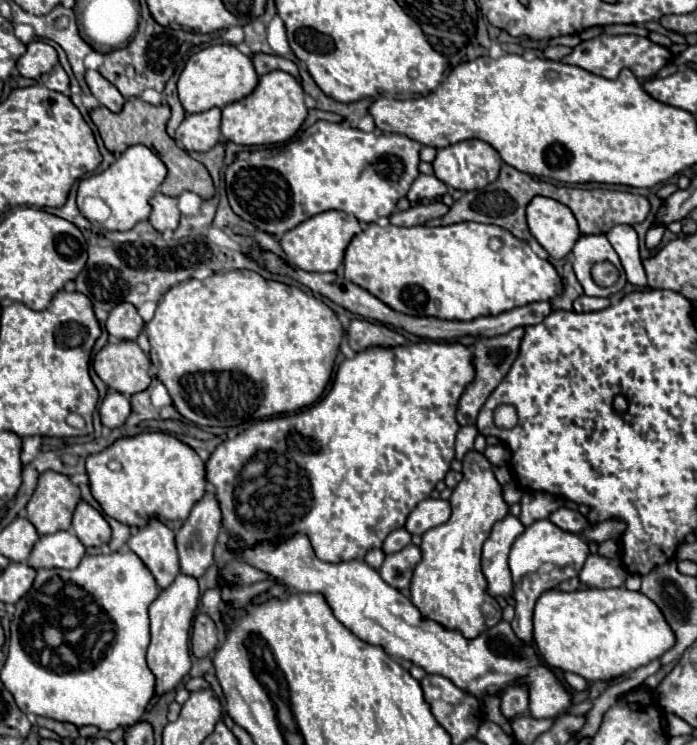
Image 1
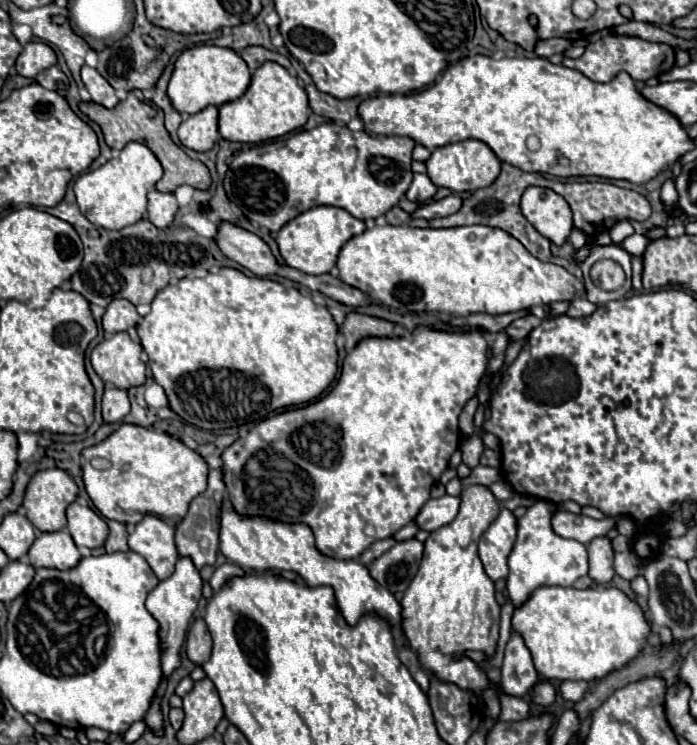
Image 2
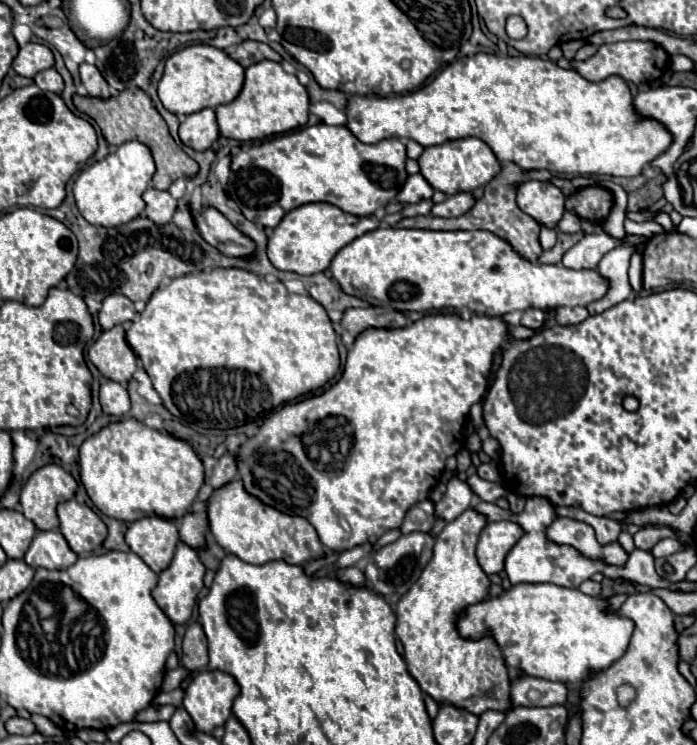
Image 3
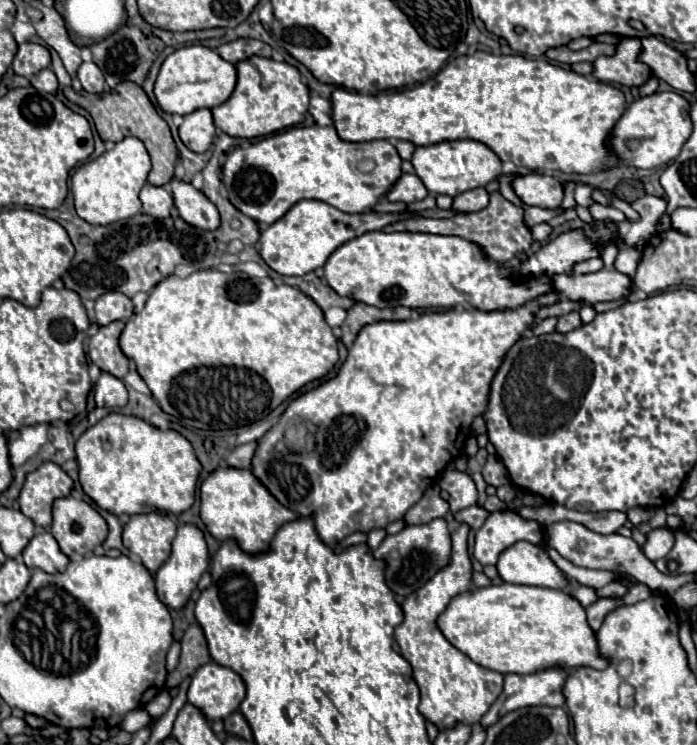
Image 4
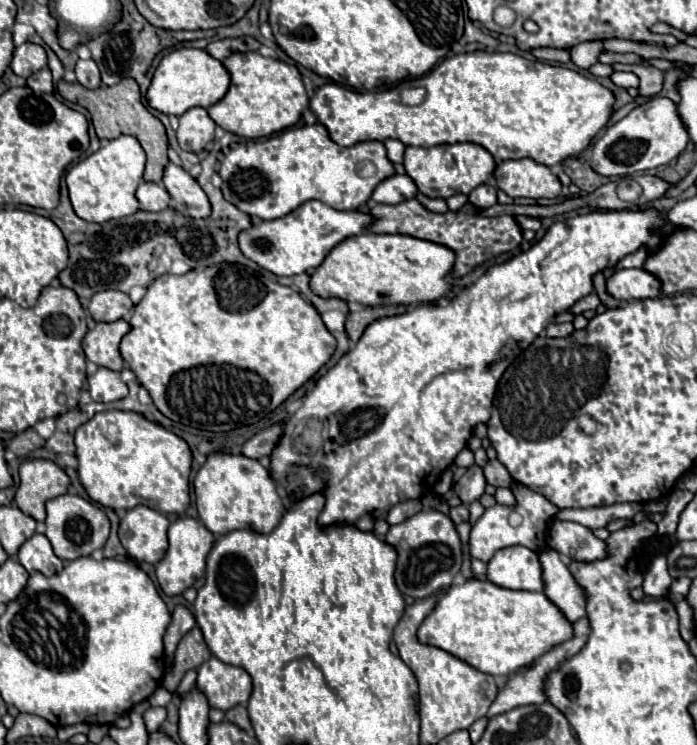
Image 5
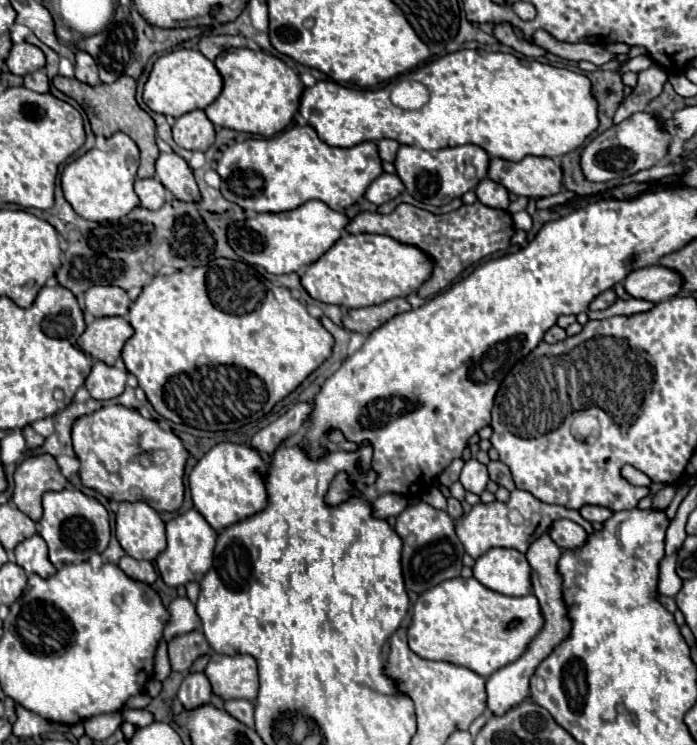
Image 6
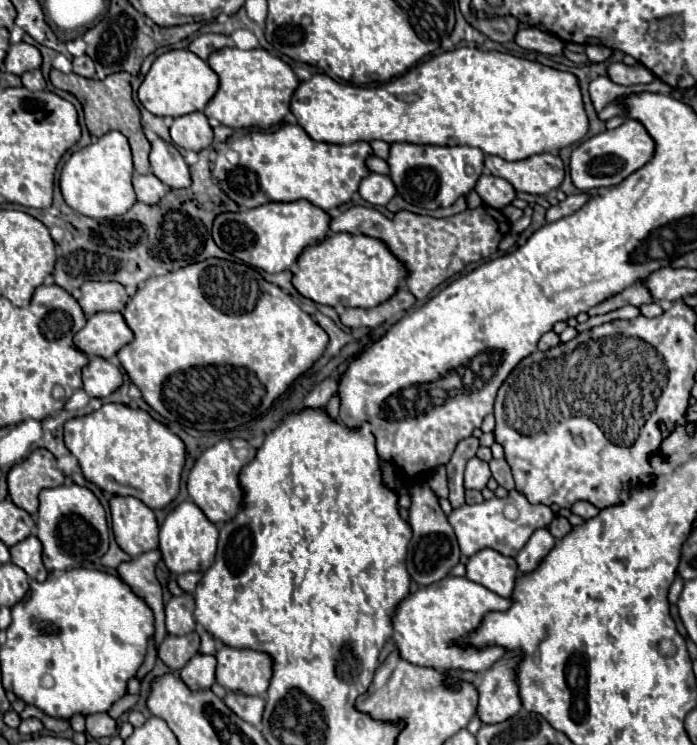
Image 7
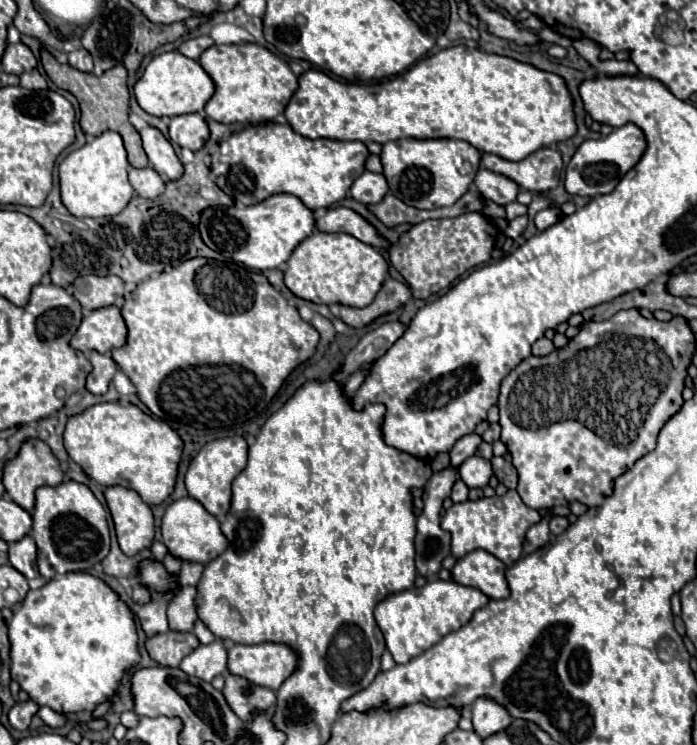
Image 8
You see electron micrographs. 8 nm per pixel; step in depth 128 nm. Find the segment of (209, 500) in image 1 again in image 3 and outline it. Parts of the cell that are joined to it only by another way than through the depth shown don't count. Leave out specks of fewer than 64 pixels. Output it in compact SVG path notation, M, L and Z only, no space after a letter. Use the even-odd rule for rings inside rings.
M228 454L228 456L222 456L218 460L218 464L214 466L214 472L210 476L210 486L212 490L218 490L222 488L224 484L230 484L238 480L238 468L236 468L236 456ZM206 508L200 512L188 512L182 518L182 526L178 530L180 542L184 542L186 546L190 546L194 550L206 548L208 530L210 530L210 524L208 524L208 516L206 516Z

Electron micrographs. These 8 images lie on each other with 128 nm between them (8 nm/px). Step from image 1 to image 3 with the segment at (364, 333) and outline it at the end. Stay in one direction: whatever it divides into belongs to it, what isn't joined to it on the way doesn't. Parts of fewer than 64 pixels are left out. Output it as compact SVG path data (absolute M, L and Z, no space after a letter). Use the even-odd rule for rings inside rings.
M350 308L342 318L342 344L350 350L356 336L368 328L404 328L406 316L390 308Z

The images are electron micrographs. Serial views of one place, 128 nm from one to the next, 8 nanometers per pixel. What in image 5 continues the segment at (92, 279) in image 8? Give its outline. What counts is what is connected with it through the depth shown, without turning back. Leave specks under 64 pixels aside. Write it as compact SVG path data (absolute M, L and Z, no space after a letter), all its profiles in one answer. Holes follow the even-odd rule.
M104 290L92 296L88 312L96 322L114 322L120 318L128 318L134 304L128 294L120 290Z

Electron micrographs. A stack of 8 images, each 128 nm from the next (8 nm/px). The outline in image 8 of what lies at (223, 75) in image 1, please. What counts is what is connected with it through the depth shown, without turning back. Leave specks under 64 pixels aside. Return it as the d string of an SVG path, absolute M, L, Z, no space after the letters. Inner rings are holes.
M178 50L164 52L160 56L154 56L152 62L146 66L142 78L134 86L134 96L142 110L154 116L180 116L180 114L192 114L202 112L210 96L214 94L214 82L206 74L206 70L200 66L198 60L186 58Z

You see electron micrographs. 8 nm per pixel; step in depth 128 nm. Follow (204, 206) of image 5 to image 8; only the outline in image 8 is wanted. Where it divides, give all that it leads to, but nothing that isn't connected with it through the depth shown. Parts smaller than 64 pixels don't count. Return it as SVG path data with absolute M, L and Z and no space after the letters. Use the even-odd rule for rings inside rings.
M146 126L144 130L140 130L142 142L144 142L144 150L148 154L150 166L168 180L178 180L184 174L184 166L178 160L172 144L162 136L160 130Z

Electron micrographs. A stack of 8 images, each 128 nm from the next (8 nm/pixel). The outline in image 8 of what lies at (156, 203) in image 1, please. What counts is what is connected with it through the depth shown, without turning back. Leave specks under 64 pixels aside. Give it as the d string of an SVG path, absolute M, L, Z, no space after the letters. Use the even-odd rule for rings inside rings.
M130 168L130 184L142 198L156 198L164 192L164 178L152 168Z

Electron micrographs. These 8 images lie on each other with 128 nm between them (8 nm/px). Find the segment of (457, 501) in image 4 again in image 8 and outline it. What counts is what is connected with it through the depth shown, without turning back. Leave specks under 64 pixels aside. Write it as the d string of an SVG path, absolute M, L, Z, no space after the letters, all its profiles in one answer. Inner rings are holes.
M470 456L462 466L460 466L460 478L468 488L484 488L492 476L492 466L490 460L480 458L480 456Z

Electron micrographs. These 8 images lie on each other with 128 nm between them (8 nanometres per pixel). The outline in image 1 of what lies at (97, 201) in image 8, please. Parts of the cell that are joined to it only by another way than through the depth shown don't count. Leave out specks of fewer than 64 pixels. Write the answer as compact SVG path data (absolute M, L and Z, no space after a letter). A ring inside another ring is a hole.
M138 144L138 146L130 146L126 152L122 152L118 156L118 160L104 172L88 176L80 182L78 186L78 204L82 204L84 198L92 196L92 198L100 198L104 200L112 214L106 222L102 222L102 226L106 230L130 230L134 228L138 222L148 220L152 206L150 206L150 198L158 192L160 184L164 182L168 170L164 166L164 162L146 146Z

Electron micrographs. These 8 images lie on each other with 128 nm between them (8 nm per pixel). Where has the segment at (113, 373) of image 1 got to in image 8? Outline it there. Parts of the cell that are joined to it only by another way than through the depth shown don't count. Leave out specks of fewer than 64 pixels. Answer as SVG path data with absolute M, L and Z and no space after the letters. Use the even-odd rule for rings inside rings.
M116 306L100 308L84 316L80 328L70 340L70 346L80 352L96 350L100 354L110 354L112 348L126 344L126 324Z

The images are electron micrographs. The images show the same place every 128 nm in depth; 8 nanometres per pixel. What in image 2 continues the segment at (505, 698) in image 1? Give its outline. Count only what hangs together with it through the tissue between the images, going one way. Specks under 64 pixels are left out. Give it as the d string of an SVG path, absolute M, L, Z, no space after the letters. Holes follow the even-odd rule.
M540 500L534 506L530 506L522 518L518 518L518 538L508 556L508 594L514 608L526 604L532 592L540 586L572 586L574 580L586 576L588 572L586 546L576 540L556 536L556 532L552 530L550 518L554 510L556 508L550 502ZM514 632L504 650L502 664L502 690L508 696L524 698L538 680L538 672L534 668L530 650L524 644L524 638Z

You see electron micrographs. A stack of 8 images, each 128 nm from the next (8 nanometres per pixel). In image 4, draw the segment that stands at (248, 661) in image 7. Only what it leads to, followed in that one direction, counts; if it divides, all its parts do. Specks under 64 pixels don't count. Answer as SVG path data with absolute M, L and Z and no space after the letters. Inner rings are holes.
M208 662L196 670L188 686L188 702L196 706L208 722L224 720L238 710L246 696L242 678L216 662Z

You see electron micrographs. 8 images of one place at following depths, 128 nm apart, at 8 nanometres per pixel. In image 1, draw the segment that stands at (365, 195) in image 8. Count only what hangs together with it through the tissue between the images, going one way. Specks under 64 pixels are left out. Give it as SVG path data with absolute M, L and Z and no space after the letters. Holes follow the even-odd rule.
M420 174L410 192L408 192L408 200L436 200L436 198L442 198L444 194L448 192L448 186L444 182L440 182L436 176L426 176L426 174Z

